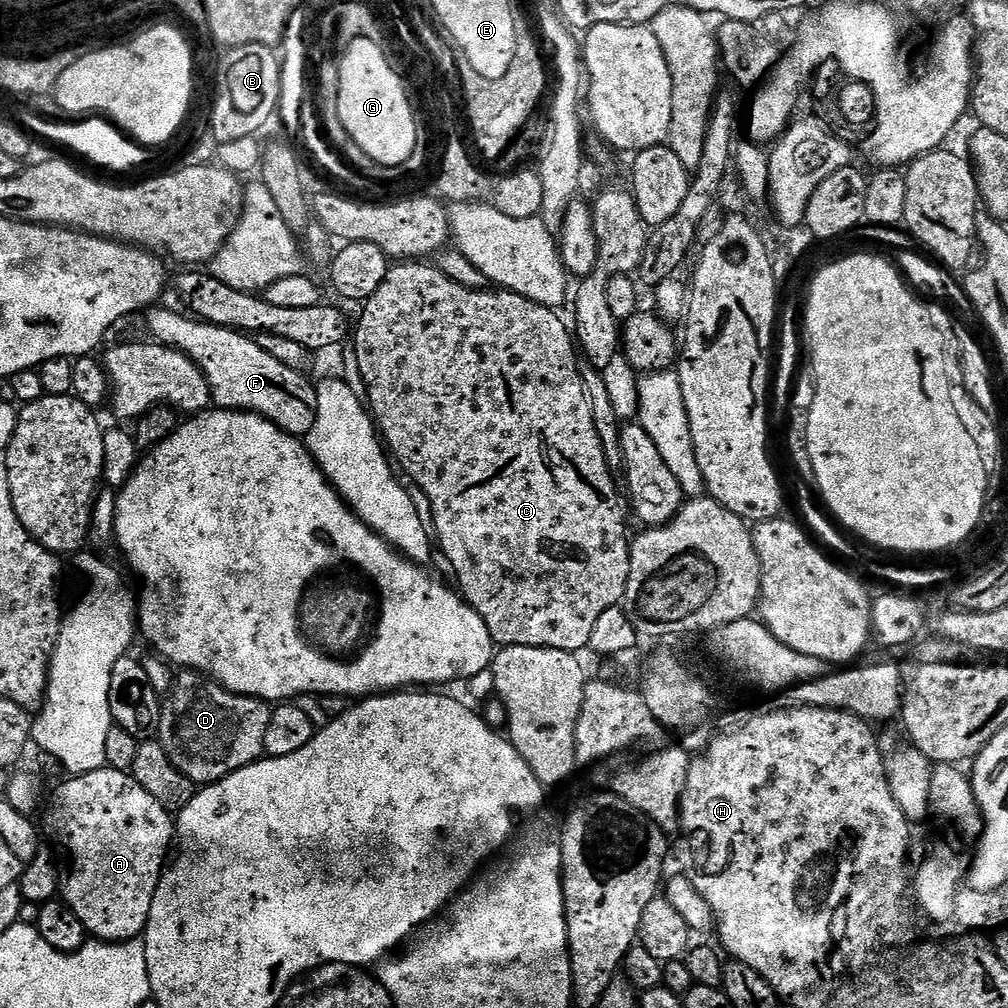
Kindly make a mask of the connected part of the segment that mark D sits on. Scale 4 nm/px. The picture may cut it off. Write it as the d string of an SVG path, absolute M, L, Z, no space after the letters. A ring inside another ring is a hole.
M184 670L175 677L171 695L163 701L158 739L166 754L170 754L170 762L174 762L174 766L178 766L178 770L182 770L182 774L186 774L193 784L217 784L222 778L255 764L264 756L266 726L270 726L271 713L272 708L265 701L255 700L252 696L239 696L201 673Z

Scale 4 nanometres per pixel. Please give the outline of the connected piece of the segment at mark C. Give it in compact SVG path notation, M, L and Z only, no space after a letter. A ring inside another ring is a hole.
M396 262L396 263L393 263L393 264L392 264L392 265L391 265L391 267L389 267L389 270L388 270L388 273L387 273L387 274L386 274L386 282L382 282L382 286L378 286L378 290L377 290L377 291L376 291L376 292L375 292L375 293L374 293L374 294L373 294L373 295L372 295L372 297L371 297L371 298L370 298L370 299L368 299L368 300L365 300L365 301L363 301L363 304L362 304L362 307L361 307L361 308L364 308L364 309L362 309L362 310L361 310L361 312L360 312L360 321L358 321L358 322L357 322L357 324L356 324L356 321L355 321L355 324L354 324L354 340L355 340L355 336L356 336L356 362L355 362L355 358L354 358L354 368L355 368L355 371L356 371L356 368L357 368L357 370L358 370L358 371L360 371L360 376L361 376L361 378L362 378L362 379L364 379L364 388L365 388L365 390L366 390L366 391L368 391L368 400L367 400L367 396L366 396L366 404L367 404L367 407L368 407L368 408L369 408L369 409L370 409L370 415L371 415L371 417L372 417L372 419L373 419L373 421L374 421L374 423L375 423L375 425L376 425L376 427L377 427L377 429L378 429L378 432L379 432L379 435L380 435L380 436L381 436L381 437L382 437L382 440L383 440L383 443L384 443L384 444L385 444L385 445L386 445L386 448L387 448L387 451L388 451L388 452L389 452L389 453L391 453L391 455L392 455L392 456L393 456L393 457L394 457L394 460L395 460L395 456L394 456L394 455L396 455L396 460L397 460L397 461L396 461L396 460L395 460L395 463L396 463L396 464L397 464L397 465L398 465L398 468L399 468L399 464L398 464L398 463L400 463L400 468L401 468L401 469L400 469L400 468L399 468L399 471L400 471L400 472L401 472L401 473L403 473L403 472L402 472L402 471L404 471L404 472L405 472L405 474L406 474L406 475L408 475L408 476L409 476L409 478L410 478L410 479L412 479L412 480L413 480L413 482L414 482L414 483L416 483L416 484L417 484L417 486L418 486L418 487L420 487L420 492L421 492L421 494L422 494L422 495L424 495L424 496L425 496L425 498L426 498L426 499L428 499L428 504L429 504L429 506L430 506L430 507L432 507L432 520L431 520L431 516L430 516L430 524L431 524L431 527L432 527L432 528L433 528L433 529L434 529L434 536L435 536L435 539L436 539L436 540L437 540L437 541L438 541L438 548L439 548L439 551L440 551L440 548L441 548L441 550L442 550L442 551L444 551L444 556L445 556L445 558L446 558L446 559L448 559L448 564L449 564L449 566L450 566L450 567L452 567L452 572L453 572L453 574L454 574L454 575L456 575L456 580L457 580L457 582L458 582L458 583L460 583L460 588L459 588L459 587L458 587L458 592L459 592L459 595L461 595L461 596L463 596L463 597L464 597L464 599L465 599L465 600L467 600L467 601L468 601L468 605L470 605L470 606L471 606L471 607L472 607L472 608L473 608L473 609L474 609L474 610L475 610L475 612L477 612L477 614L479 614L479 615L480 615L480 617L481 617L481 618L482 618L482 622L486 622L486 630L490 630L490 634L491 634L491 635L492 635L492 643L493 643L493 645L496 645L496 646L507 646L507 647L510 647L510 648L513 648L513 647L514 647L514 646L534 646L534 647L535 647L535 648L553 648L553 649L554 649L554 650L562 650L562 651L563 651L563 652L570 652L570 653L573 653L573 654L580 654L580 653L583 653L583 651L585 651L585 649L587 649L587 648L588 648L588 643L589 643L589 642L590 642L590 634L591 634L591 633L592 633L592 632L593 632L593 631L594 631L594 626L595 626L595 625L596 625L596 624L597 624L597 622L598 622L598 618L599 618L599 616L600 616L600 615L601 615L601 614L603 614L603 613L604 613L604 611L606 611L606 610L610 610L610 609L611 609L611 608L614 608L614 607L617 607L617 605L619 605L619 604L620 604L620 603L621 603L621 601L623 601L623 598L624 598L624 591L625 591L625 590L626 590L626 582L627 582L627 581L628 581L628 579L629 579L629 578L630 578L630 535L629 535L629 536L628 536L628 524L627 524L627 522L626 522L626 521L624 521L624 508L623 508L623 506L622 506L622 505L620 505L620 496L621 496L621 500L622 500L622 492L621 492L621 489L620 489L620 492L619 492L619 490L618 490L618 489L616 489L616 487L618 487L618 484L617 484L617 481L616 481L616 480L614 480L614 479L613 479L613 477L612 477L612 474L611 474L611 472L610 472L610 470L608 470L608 469L607 469L607 462L606 462L606 456L605 456L605 455L604 455L604 454L603 454L603 446L602 446L602 442L600 442L600 441L599 441L599 436L598 436L598 430L596 430L596 429L595 429L595 426L594 426L594 419L593 419L593 415L592 415L592 413L591 413L591 410L590 410L590 402L589 402L589 401L588 401L588 400L587 400L587 396L586 396L586 390L585 390L585 389L584 389L584 388L583 388L583 380L582 380L582 378L581 378L581 377L580 377L580 364L579 364L579 363L578 363L578 348L577 348L577 345L576 345L576 344L575 344L575 343L574 343L574 336L573 336L573 333L572 333L572 332L571 332L571 331L570 331L570 328L569 328L569 325L568 325L568 328L567 328L567 326L566 326L566 325L564 325L564 324L563 324L563 322L562 322L562 321L560 321L560 316L559 316L559 315L560 315L560 314L561 314L561 313L560 313L560 312L559 312L559 311L556 311L556 310L553 310L553 309L550 309L550 308L547 308L547 306L545 306L545 304L539 304L539 303L538 303L538 302L534 302L534 301L533 301L533 300L528 300L528 299L526 299L526 297L524 297L524 296L519 296L519 294L518 294L518 293L517 293L517 292L510 292L510 291L507 291L507 290L485 290L485 289L483 289L483 288L467 288L467 287L466 287L466 286L458 286L458 282L454 282L454 278L446 278L446 274L442 274L442 270L441 270L441 269L440 269L440 267L439 267L439 266L433 266L433 265L432 265L432 268L431 268L431 266L430 266L430 265L428 265L428 264L431 264L431 263L428 263L428 262Z

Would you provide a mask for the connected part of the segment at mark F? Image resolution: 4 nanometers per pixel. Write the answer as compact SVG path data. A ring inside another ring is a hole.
M153 307L147 313L148 332L152 335L149 337L157 344L185 352L199 366L210 386L212 403L217 409L252 412L274 422L274 426L294 437L307 437L308 431L314 426L314 418L318 418L318 398L316 384L305 373L290 370L290 366L282 366L282 362L278 362L274 354L266 354L266 350L262 350L262 346L258 346L258 342L251 335L235 332L232 328L223 328L217 324L208 324L199 318L189 318L183 311L171 312L168 308L160 307Z

